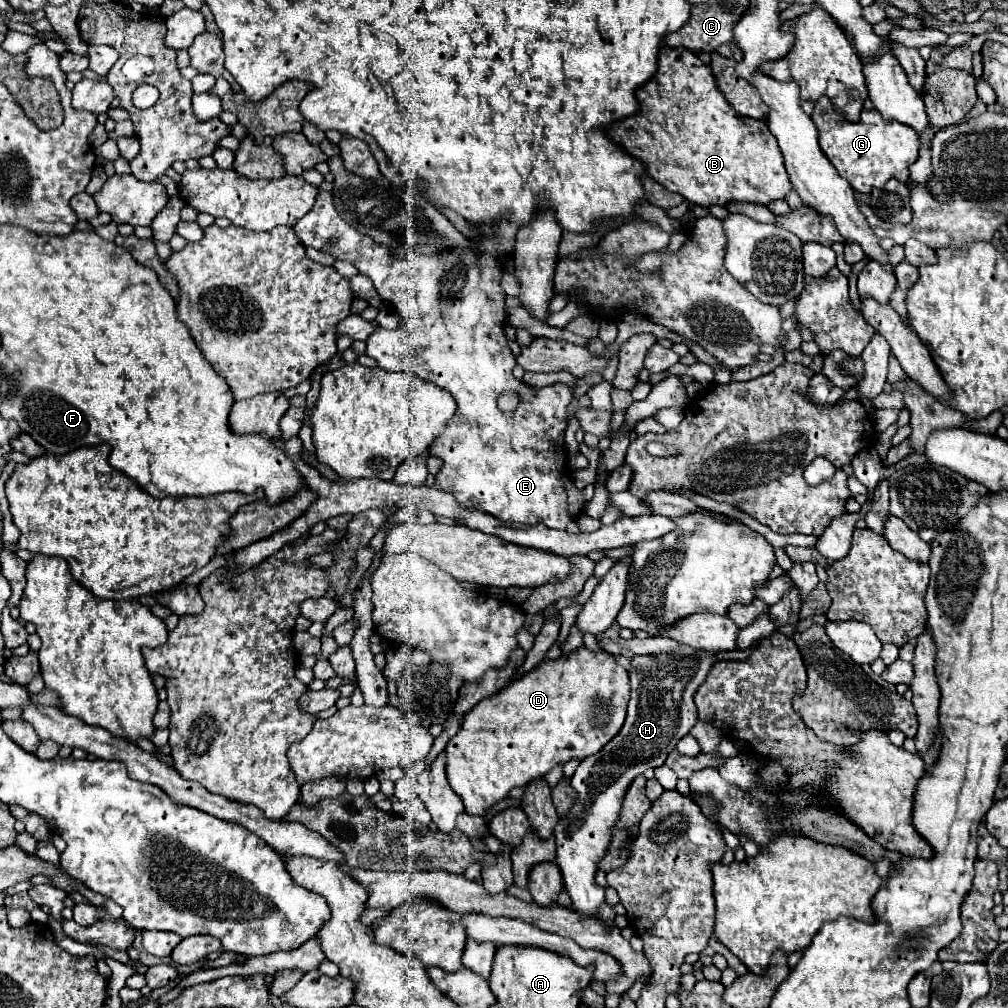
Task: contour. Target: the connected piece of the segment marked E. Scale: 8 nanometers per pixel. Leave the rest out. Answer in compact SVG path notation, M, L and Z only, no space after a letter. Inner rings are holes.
M318 192L312 210L304 218L300 218L300 222L294 226L294 232L302 244L312 246L316 250L326 250L336 260L346 260L354 264L360 270L360 274L366 274L374 282L380 298L398 310L400 326L396 330L376 326L376 330L366 340L366 354L386 370L416 374L418 378L434 382L436 386L448 390L454 396L458 410L450 420L450 426L446 426L446 430L442 432L442 436L438 436L438 442L434 442L432 448L432 454L444 460L444 466L436 476L436 486L452 490L454 498L462 506L478 508L500 520L520 524L542 522L546 526L562 526L556 530L566 530L568 522L576 520L576 516L588 504L584 492L578 490L570 480L568 458L564 450L566 406L572 400L572 390L566 384L532 388L516 380L512 376L516 360L512 358L512 352L504 338L506 294L500 288L500 278L504 274L502 258L514 252L518 224L498 224L494 226L494 230L486 234L480 248L484 254L484 262L488 264L482 266L476 266L476 258L474 254L470 254L470 250L462 252L462 260L458 260L456 264L416 264L410 260L396 260L388 254L386 248L374 244L372 238L358 234L352 226L346 226L346 222L342 222L340 214L334 208L330 192ZM504 390L518 390L520 404L512 412L502 412L498 408L498 396Z

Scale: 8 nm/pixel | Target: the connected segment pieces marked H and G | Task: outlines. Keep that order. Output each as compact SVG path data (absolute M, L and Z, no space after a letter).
M684 646L680 650L674 652L660 652L654 656L634 656L632 668L630 668L630 682L632 682L632 698L628 702L628 714L626 714L626 722L622 726L622 730L602 748L602 752L592 754L590 758L584 758L580 762L580 766L576 768L574 776L572 776L572 786L574 790L580 794L580 800L572 806L568 818L562 818L554 830L556 836L556 864L562 870L562 878L564 878L564 888L572 900L572 908L580 918L592 918L598 916L600 906L606 902L604 898L604 888L596 884L594 876L596 876L596 862L602 858L602 854L606 852L608 844L610 844L610 828L614 826L614 822L618 820L618 812L622 808L622 798L626 794L626 788L630 786L630 782L640 776L642 772L646 772L648 768L656 768L662 766L666 756L676 748L678 740L682 736L686 736L690 732L690 728L696 722L696 704L692 700L696 686L700 686L706 678L706 674L712 668L712 656L714 652L704 652L704 650L696 650L690 646Z
M826 96L816 100L812 120L818 126L822 152L856 192L866 194L872 188L884 186L890 178L898 178L900 182L908 180L908 166L918 158L918 134L910 126L886 122L878 110L862 110L860 122L848 122Z

